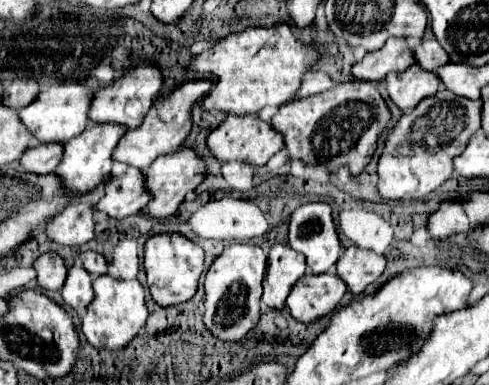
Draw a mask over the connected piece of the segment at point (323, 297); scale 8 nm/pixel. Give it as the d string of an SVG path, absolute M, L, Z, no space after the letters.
M306 273L296 281L292 293L288 295L286 307L290 315L300 323L312 323L328 313L332 313L346 293L346 285L336 273L312 275Z

